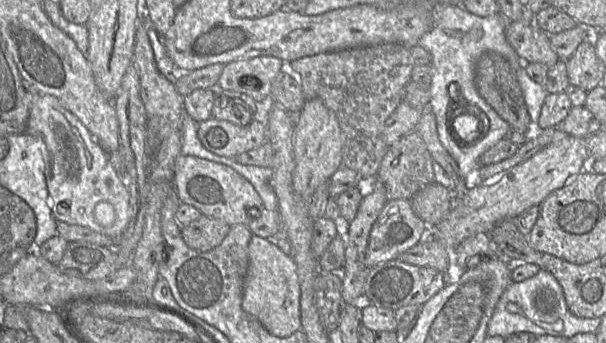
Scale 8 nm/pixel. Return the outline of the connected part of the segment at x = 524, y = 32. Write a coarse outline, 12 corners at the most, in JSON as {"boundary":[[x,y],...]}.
{"boundary":[[509,21],[505,36],[524,64],[560,60],[550,35]]}

